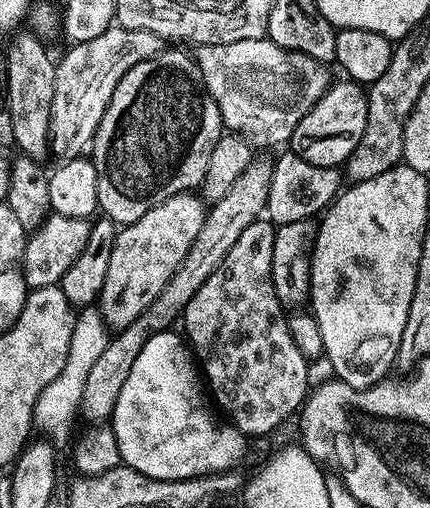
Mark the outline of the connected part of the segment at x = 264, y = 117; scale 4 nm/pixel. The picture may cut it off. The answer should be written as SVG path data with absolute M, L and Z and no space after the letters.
M269 37L236 40L232 44L199 46L196 53L201 85L217 104L223 127L229 133L245 139L254 148L270 148L266 146L289 143L292 132L296 132L296 124L300 124L300 120L308 116L310 109L326 95L332 82L329 72L326 71L329 69L323 63L295 50L285 50L283 46L270 41Z

